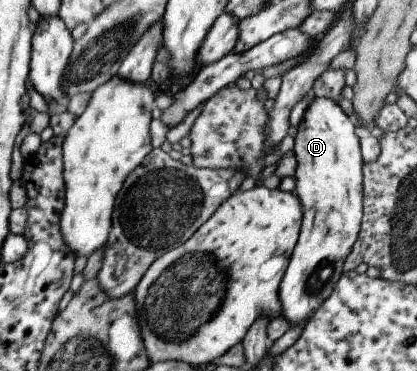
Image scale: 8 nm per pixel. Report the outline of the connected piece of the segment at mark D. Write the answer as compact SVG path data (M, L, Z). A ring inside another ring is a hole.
M313 97L308 103L306 113L302 115L296 135L294 135L294 147L290 154L296 159L296 170L293 175L296 189L294 195L298 197L302 205L302 229L298 233L298 241L292 249L292 257L288 261L288 267L280 280L277 291L281 303L281 315L287 319L291 328L302 321L310 311L314 311L330 295L336 280L342 273L341 267L344 258L350 253L350 248L356 241L360 220L362 219L362 167L359 139L360 134L356 125L342 112L342 109L333 100Z

